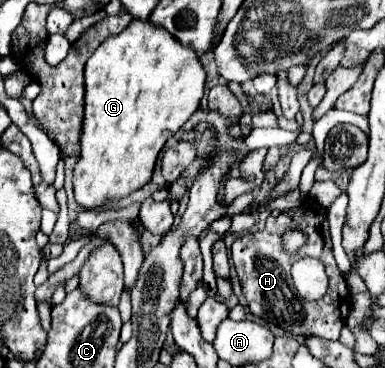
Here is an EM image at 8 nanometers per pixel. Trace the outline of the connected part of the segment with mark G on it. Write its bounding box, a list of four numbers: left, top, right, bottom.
[73,18,205,208]

